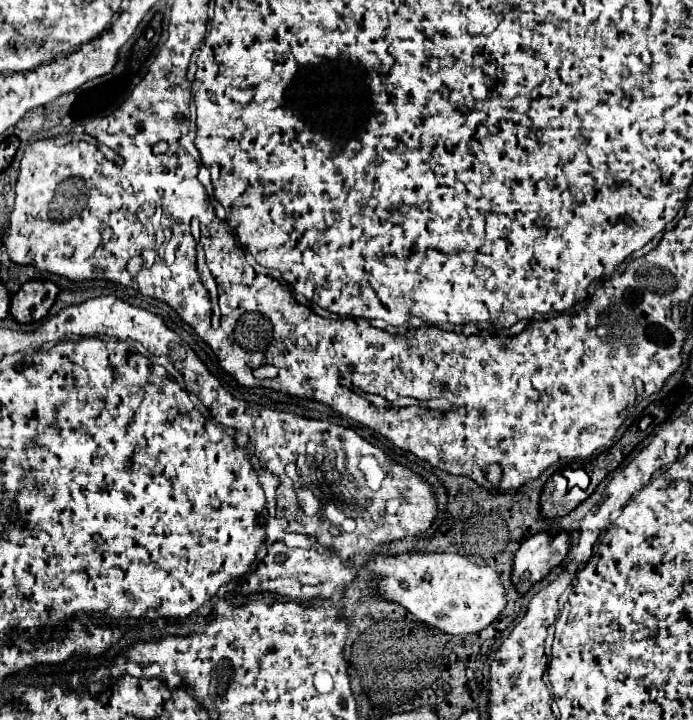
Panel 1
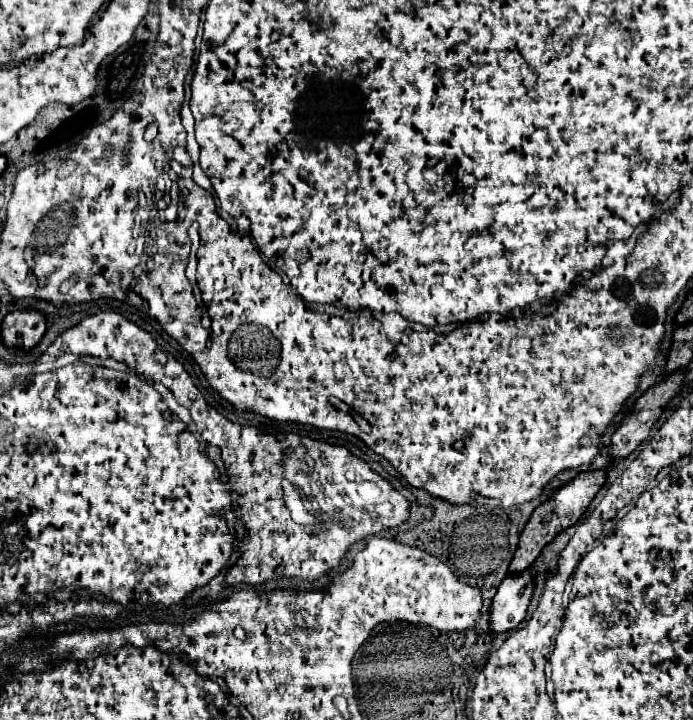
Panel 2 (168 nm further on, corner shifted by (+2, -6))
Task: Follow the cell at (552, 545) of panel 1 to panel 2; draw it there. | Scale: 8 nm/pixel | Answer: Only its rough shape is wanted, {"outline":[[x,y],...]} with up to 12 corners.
{"outline":[[506,575],[490,605],[490,633],[526,617],[534,575]]}

